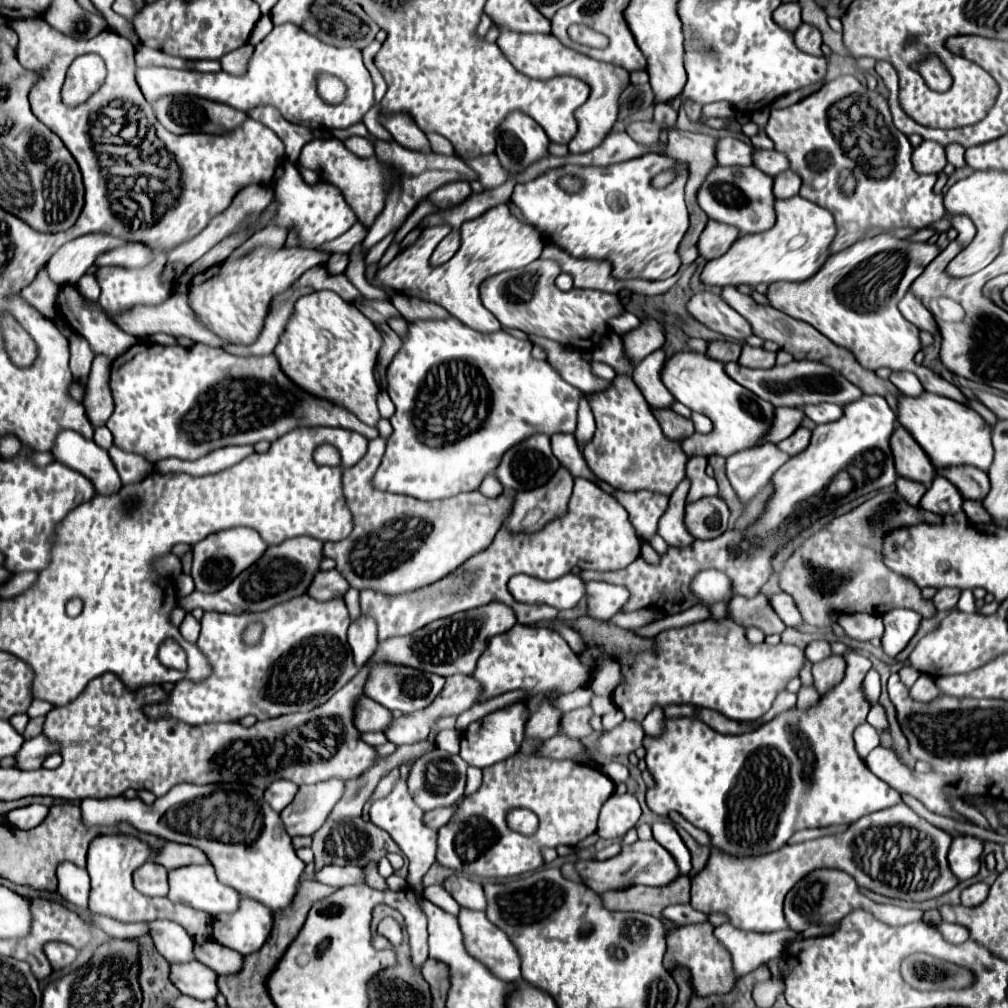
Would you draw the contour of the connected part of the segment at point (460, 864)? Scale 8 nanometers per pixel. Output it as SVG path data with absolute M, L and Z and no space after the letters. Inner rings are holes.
M524 741L522 749L516 755L492 767L486 767L482 771L484 781L480 789L472 795L466 795L460 801L456 813L452 815L452 821L448 821L448 825L438 829L436 861L440 865L450 867L454 871L464 871L468 875L478 875L478 877L514 877L544 865L540 847L558 847L558 845L574 847L578 841L586 839L588 835L596 831L600 807L614 793L614 783L596 767L576 765L574 761L568 761L568 759L556 761L556 759L540 757L536 755L540 747L542 745L536 745L536 741ZM516 807L526 807L538 815L540 825L532 837L516 833L506 825L506 815Z

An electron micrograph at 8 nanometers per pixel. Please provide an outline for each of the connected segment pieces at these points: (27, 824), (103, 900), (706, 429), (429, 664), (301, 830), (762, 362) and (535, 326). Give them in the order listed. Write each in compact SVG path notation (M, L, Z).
M28 805L28 807L20 807L20 809L14 809L6 815L8 823L18 827L18 829L32 829L36 825L40 825L44 821L44 817L48 815L48 807L46 805Z
M98 835L88 849L88 873L90 873L90 899L88 907L92 913L108 915L124 923L170 919L180 923L196 943L204 943L212 935L212 917L204 911L192 909L182 903L172 903L168 897L146 897L140 895L132 885L132 873L148 861L148 845L140 837L128 835Z
M692 413L692 421L694 421L694 429L696 433L710 433L712 431L712 421L702 415L702 413Z
M492 601L484 607L476 607L470 611L456 613L446 619L438 619L438 621L414 631L412 635L392 637L388 641L382 641L372 659L414 667L414 669L436 673L442 677L450 677L456 673L472 675L476 669L476 661L478 661L480 653L484 653L488 641L494 635L500 635L500 633L506 633L508 629L512 629L514 623L516 623L516 615L512 613L512 609L500 601Z
M332 779L316 785L300 785L294 801L282 813L286 831L294 835L312 835L328 819L328 813L334 809L344 793L344 781Z
M742 343L742 353L738 363L744 367L754 367L754 369L770 369L774 367L776 353L764 351L762 347L750 347L748 343Z
M536 259L532 265L514 271L502 271L482 281L480 299L488 311L502 323L502 327L520 329L524 333L540 335L562 345L572 345L580 351L592 351L600 343L600 335L608 333L608 319L622 313L616 295L588 289L560 291L554 285L556 261Z

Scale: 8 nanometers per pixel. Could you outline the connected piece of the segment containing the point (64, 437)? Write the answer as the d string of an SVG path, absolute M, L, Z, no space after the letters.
M62 431L52 449L56 461L64 461L70 469L84 473L92 485L96 485L96 495L116 493L122 487L122 481L104 449L94 441L80 437L76 431Z

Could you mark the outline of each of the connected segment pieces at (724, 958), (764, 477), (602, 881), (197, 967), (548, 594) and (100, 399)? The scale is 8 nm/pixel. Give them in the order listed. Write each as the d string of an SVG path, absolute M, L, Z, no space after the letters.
M712 923L678 927L666 935L664 969L668 973L672 973L676 967L684 967L690 971L690 983L692 983L694 995L698 995L698 997L724 995L732 989L732 985L736 985L736 977L732 977L731 956L724 949L724 945L720 945L720 941L716 941Z
M766 443L756 449L744 449L726 459L728 479L742 501L752 499L778 467L782 467L790 457L780 451L776 445Z
M638 839L636 843L624 847L616 857L606 861L576 861L576 871L580 873L582 881L596 893L604 893L608 889L626 889L632 885L666 887L680 875L680 869L676 861L672 861L672 855L654 839L650 841Z
M192 961L186 965L172 965L170 981L180 989L180 993L196 999L214 999L218 993L218 975L206 965Z
M572 573L548 583L516 575L510 579L508 589L520 603L546 603L556 609L572 609L584 597L584 581Z
M96 355L90 375L88 375L88 383L86 383L86 397L82 401L86 413L88 413L88 421L94 427L102 427L106 425L108 417L114 411L114 401L108 389L108 379L110 379L110 359L104 355Z

